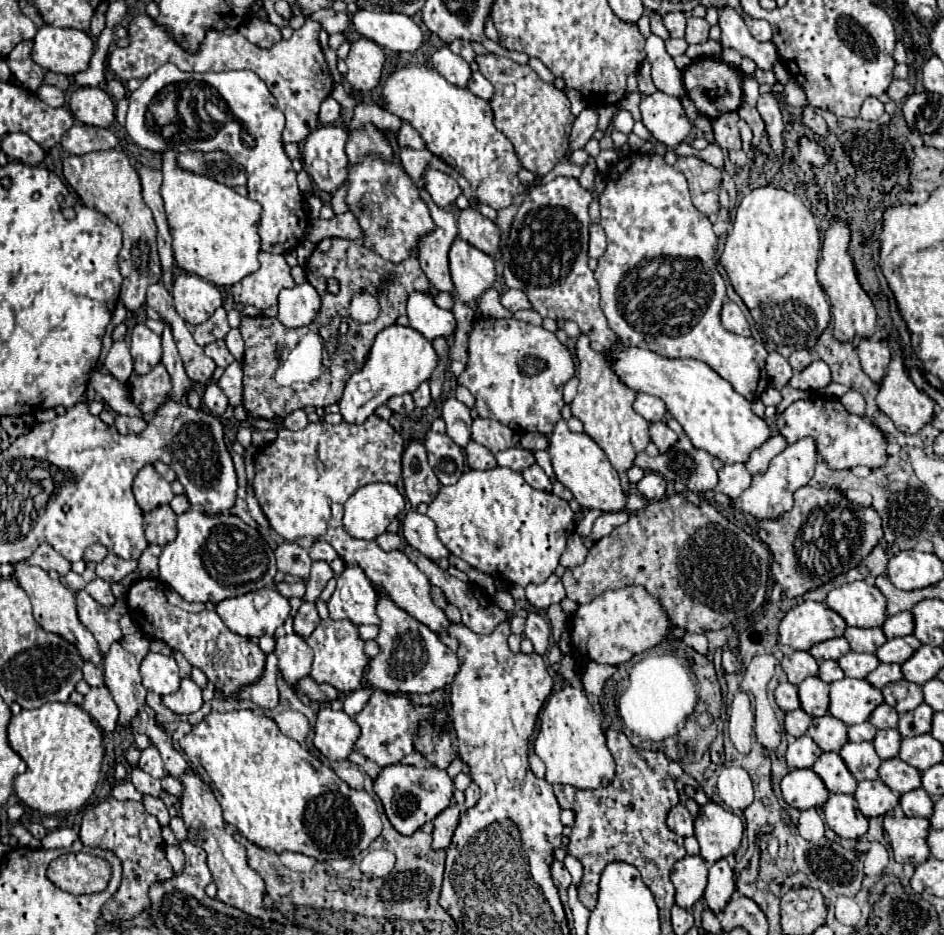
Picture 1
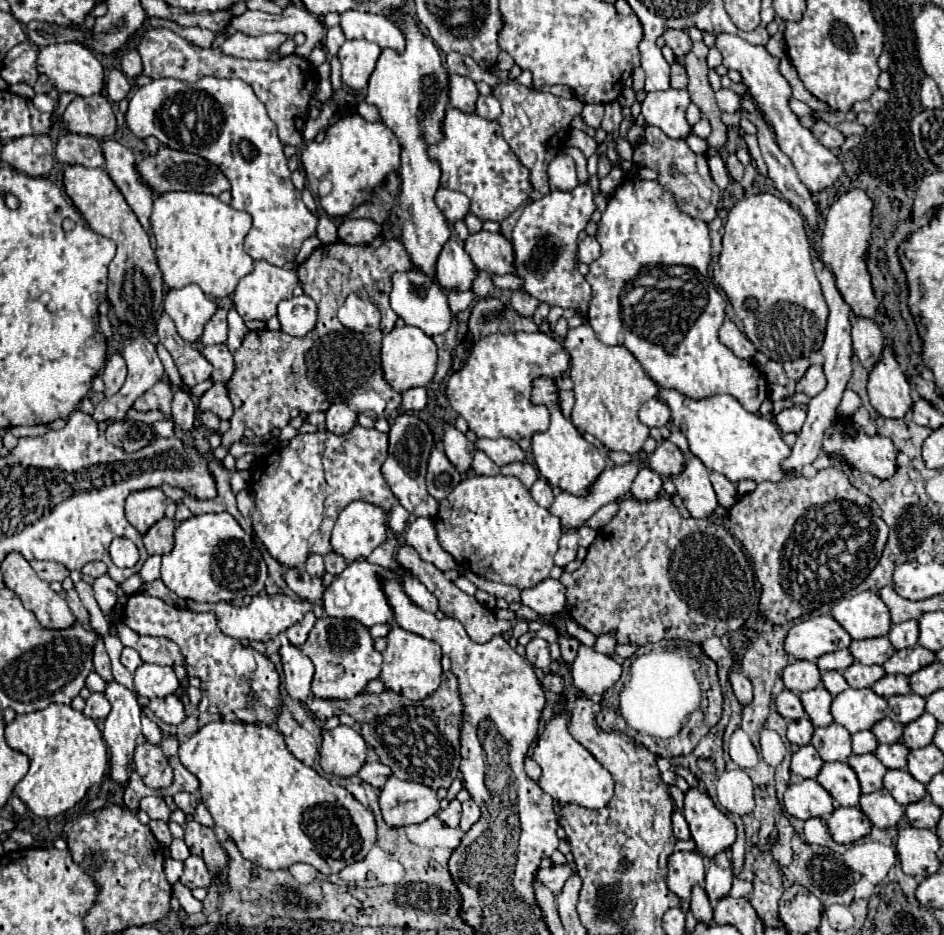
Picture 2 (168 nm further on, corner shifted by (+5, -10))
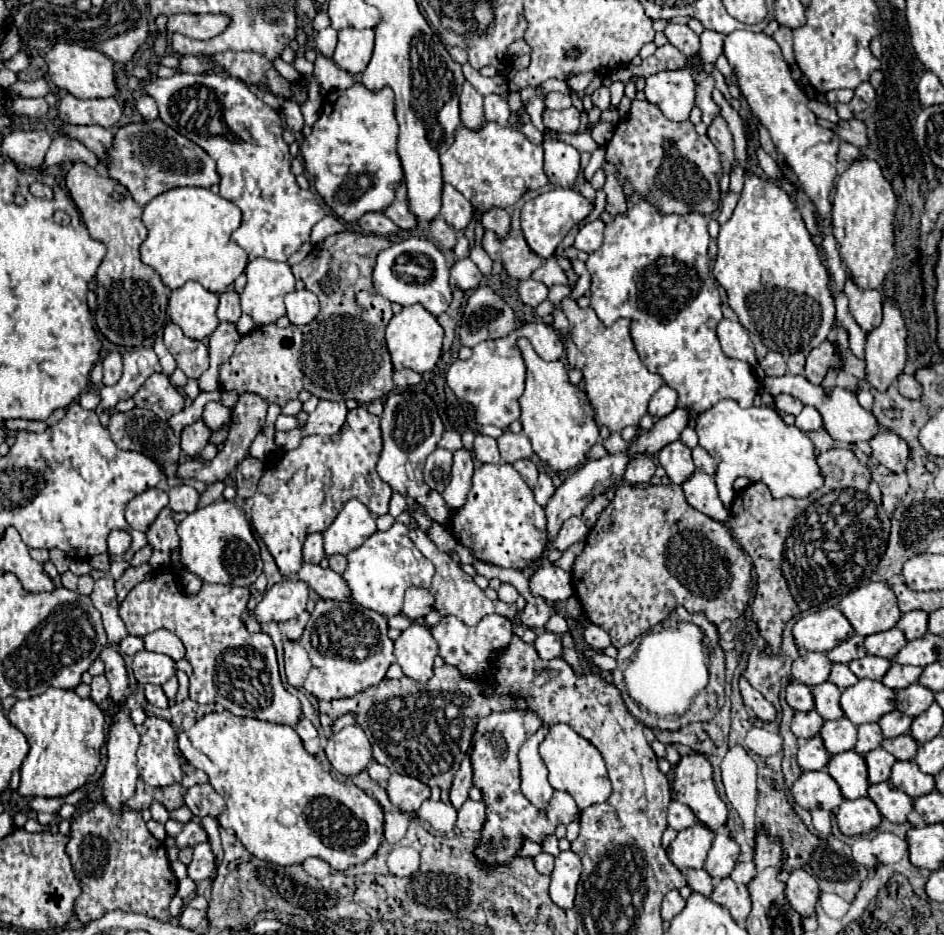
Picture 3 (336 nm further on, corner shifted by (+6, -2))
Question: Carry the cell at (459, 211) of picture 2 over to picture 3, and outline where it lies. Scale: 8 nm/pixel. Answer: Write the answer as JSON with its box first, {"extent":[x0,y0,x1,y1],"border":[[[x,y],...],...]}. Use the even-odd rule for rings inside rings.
{"extent":[441,184,473,230],"border":[[[445,184],[443,188],[443,206],[441,206],[441,218],[445,218],[447,224],[451,224],[455,230],[463,230],[473,216],[471,202],[455,190],[451,184]]]}

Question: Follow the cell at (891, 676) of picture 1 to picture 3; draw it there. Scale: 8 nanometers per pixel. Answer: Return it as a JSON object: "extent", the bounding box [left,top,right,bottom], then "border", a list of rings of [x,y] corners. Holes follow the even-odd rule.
{"extent":[883,664,923,690],"border":[[[893,664],[885,678],[883,678],[883,684],[887,684],[889,688],[895,688],[895,690],[901,690],[901,688],[907,688],[911,686],[913,682],[919,680],[923,668],[919,666],[903,666],[903,664]]]}

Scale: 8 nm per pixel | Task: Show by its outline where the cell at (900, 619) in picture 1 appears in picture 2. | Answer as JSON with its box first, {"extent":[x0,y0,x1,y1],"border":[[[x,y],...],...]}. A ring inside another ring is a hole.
{"extent":[888,620,918,650],"border":[[[906,620],[900,624],[894,624],[888,632],[888,640],[896,650],[910,648],[918,642],[918,622],[916,620]]]}

